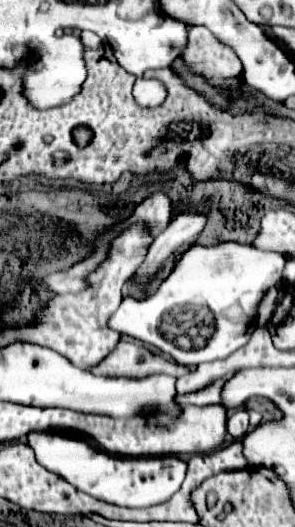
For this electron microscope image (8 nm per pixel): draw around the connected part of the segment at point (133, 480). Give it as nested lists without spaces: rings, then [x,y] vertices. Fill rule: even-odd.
[[[31,433],[27,435],[29,447],[35,451],[35,459],[49,471],[61,475],[79,491],[107,501],[119,507],[149,507],[167,501],[179,491],[185,471],[183,469],[163,469],[163,457],[151,457],[151,479],[149,479],[149,457],[113,457],[105,451],[95,451],[87,441],[61,433]],[[101,455],[101,459],[95,459]],[[155,463],[155,479],[153,479]],[[159,471],[159,475],[157,475]]]

